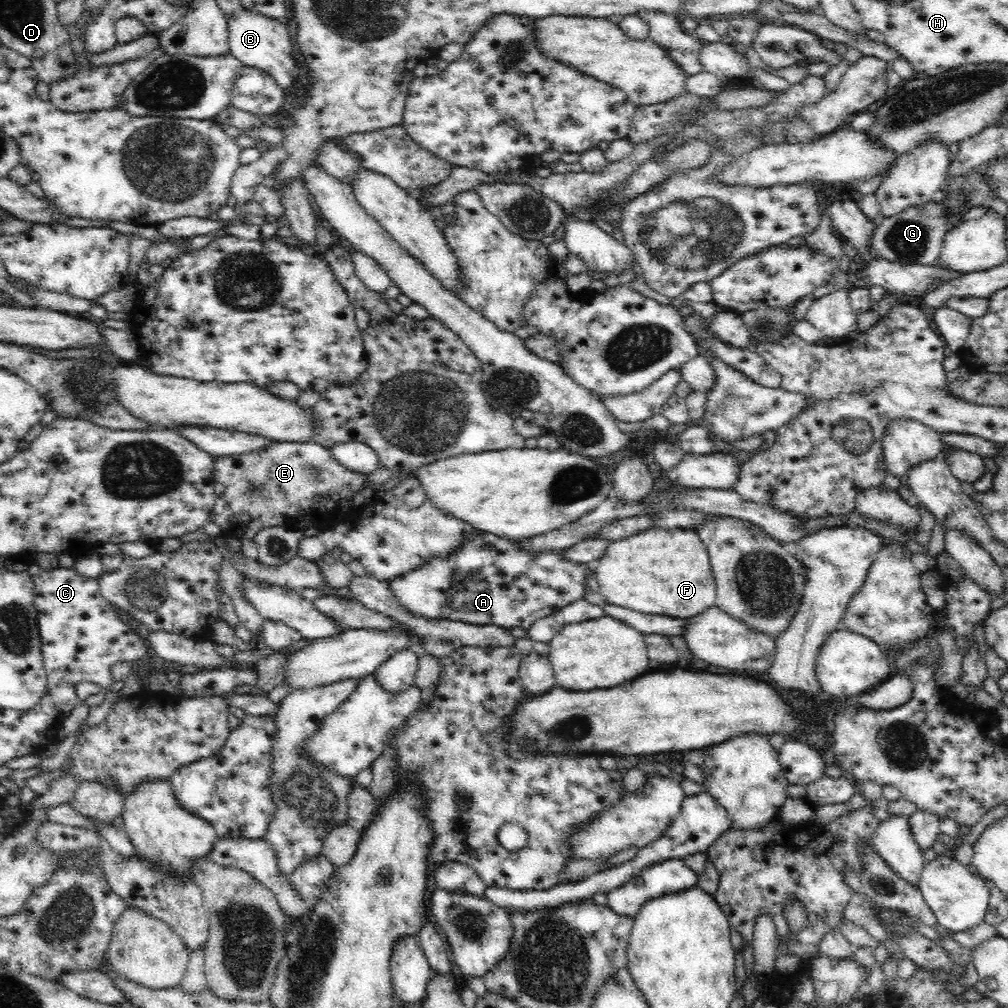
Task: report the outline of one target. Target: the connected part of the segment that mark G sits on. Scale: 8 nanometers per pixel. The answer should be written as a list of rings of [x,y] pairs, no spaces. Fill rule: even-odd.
[[[932,200],[926,202],[926,204],[908,206],[908,208],[900,212],[900,214],[884,217],[882,223],[875,227],[871,240],[871,250],[873,250],[873,254],[877,254],[877,256],[885,258],[890,262],[924,264],[925,266],[929,266],[930,264],[934,264],[938,259],[946,233],[958,226],[961,222],[964,222],[966,220],[966,213],[967,212],[958,212],[958,214],[953,214],[953,212],[949,212],[941,202]]]

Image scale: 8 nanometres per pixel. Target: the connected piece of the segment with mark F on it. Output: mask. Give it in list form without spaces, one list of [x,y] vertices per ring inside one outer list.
[[[654,527],[611,542],[593,567],[606,604],[670,618],[694,617],[714,606],[714,578],[708,551],[692,529]]]

